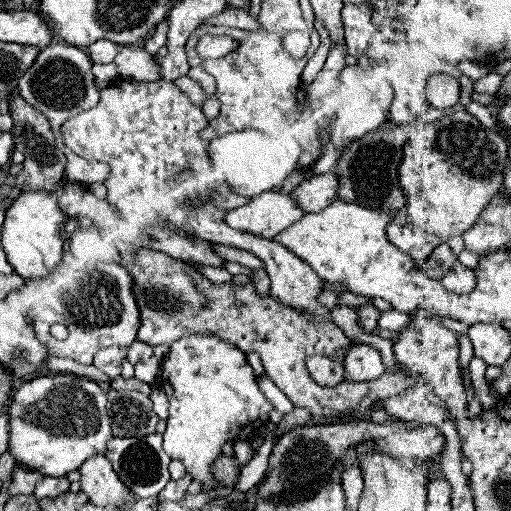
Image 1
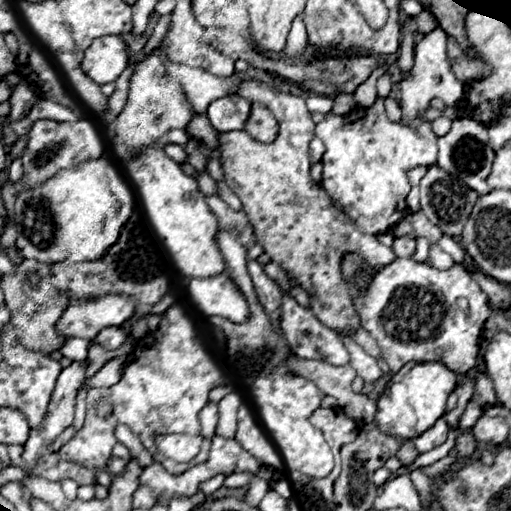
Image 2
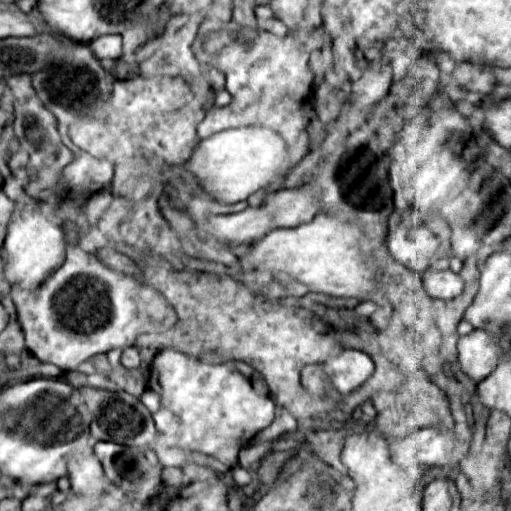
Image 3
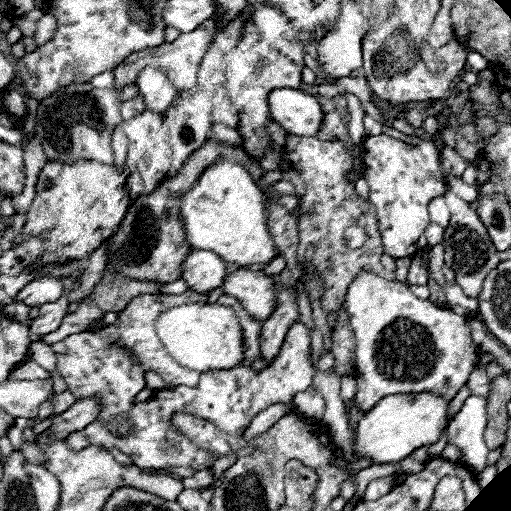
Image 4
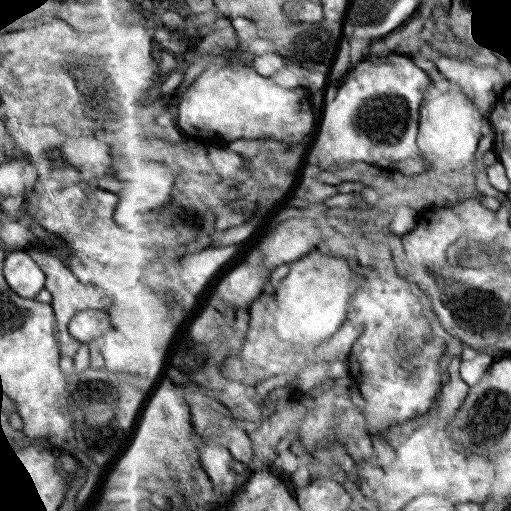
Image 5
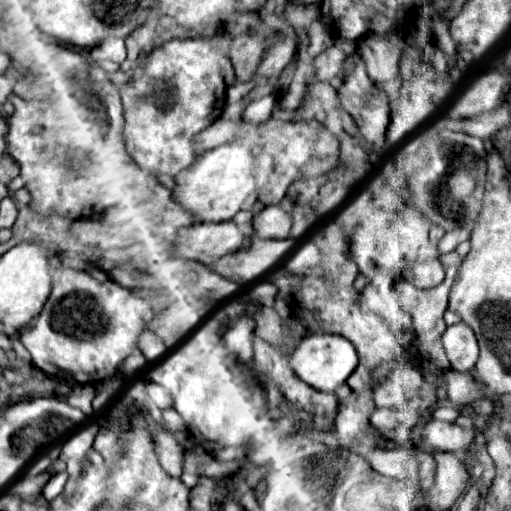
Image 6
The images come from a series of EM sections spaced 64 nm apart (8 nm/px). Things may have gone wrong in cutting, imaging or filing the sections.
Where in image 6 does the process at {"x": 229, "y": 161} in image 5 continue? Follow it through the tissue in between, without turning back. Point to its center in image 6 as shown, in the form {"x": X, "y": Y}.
{"x": 239, "y": 337}

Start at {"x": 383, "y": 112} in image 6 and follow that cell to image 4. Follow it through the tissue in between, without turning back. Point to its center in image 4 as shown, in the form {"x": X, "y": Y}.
{"x": 51, "y": 315}

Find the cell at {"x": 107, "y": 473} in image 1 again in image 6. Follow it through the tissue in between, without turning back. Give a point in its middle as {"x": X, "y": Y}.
{"x": 76, "y": 448}

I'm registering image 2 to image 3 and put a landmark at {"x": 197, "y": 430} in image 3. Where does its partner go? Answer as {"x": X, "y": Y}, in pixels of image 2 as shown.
{"x": 391, "y": 148}

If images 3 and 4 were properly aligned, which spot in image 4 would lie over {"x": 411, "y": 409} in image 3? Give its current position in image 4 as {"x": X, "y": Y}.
{"x": 279, "y": 38}

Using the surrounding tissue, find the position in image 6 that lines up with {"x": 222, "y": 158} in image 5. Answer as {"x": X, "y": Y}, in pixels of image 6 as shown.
{"x": 242, "y": 346}

